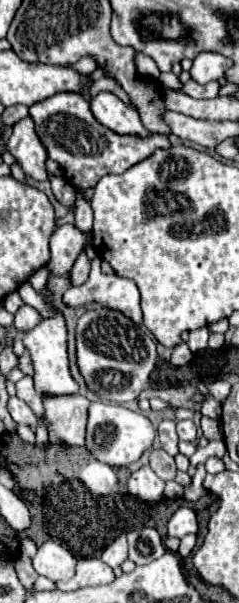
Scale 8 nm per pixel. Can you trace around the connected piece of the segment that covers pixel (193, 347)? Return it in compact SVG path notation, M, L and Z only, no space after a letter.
M202 327L202 329L196 329L190 333L190 339L188 339L188 347L192 353L198 353L198 351L204 351L208 347L208 327Z

